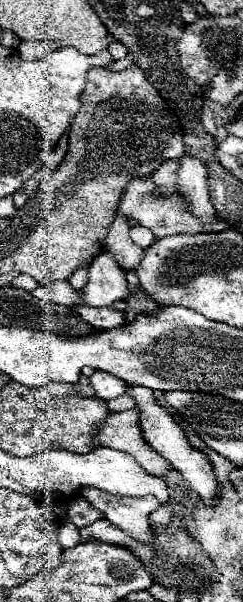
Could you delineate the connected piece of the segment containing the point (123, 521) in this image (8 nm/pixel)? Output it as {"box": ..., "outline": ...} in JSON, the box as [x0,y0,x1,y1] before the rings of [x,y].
{"box":[81,489,161,543],"outline":[[[83,489],[81,493],[93,507],[105,513],[105,519],[113,521],[117,527],[129,531],[131,537],[149,543],[149,513],[161,505],[153,495],[147,497],[119,497],[109,495],[99,489]]]}

